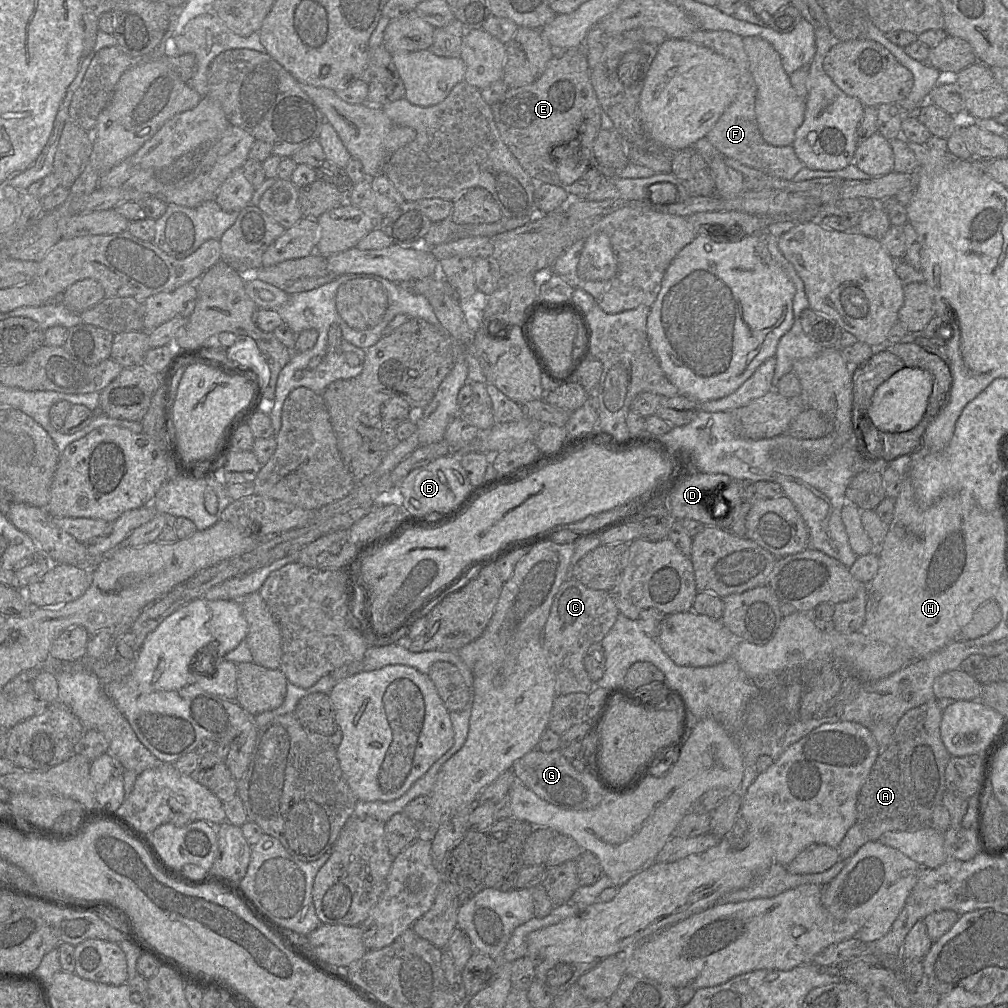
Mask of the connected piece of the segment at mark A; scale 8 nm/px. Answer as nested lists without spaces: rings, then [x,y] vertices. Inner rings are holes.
[[[937,699],[908,710],[897,722],[889,746],[881,749],[856,802],[856,824],[861,826],[869,841],[878,841],[886,832],[916,831],[929,826],[934,809],[942,804],[946,792],[945,769],[952,757],[940,737],[942,712]]]

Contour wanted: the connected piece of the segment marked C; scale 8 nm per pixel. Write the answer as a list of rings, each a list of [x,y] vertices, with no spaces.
[[[573,578],[562,583],[542,633],[542,644],[555,678],[556,696],[578,692],[589,694],[594,689],[596,684],[589,678],[583,664],[584,655],[592,644],[602,641],[618,614],[609,592],[590,589]]]

